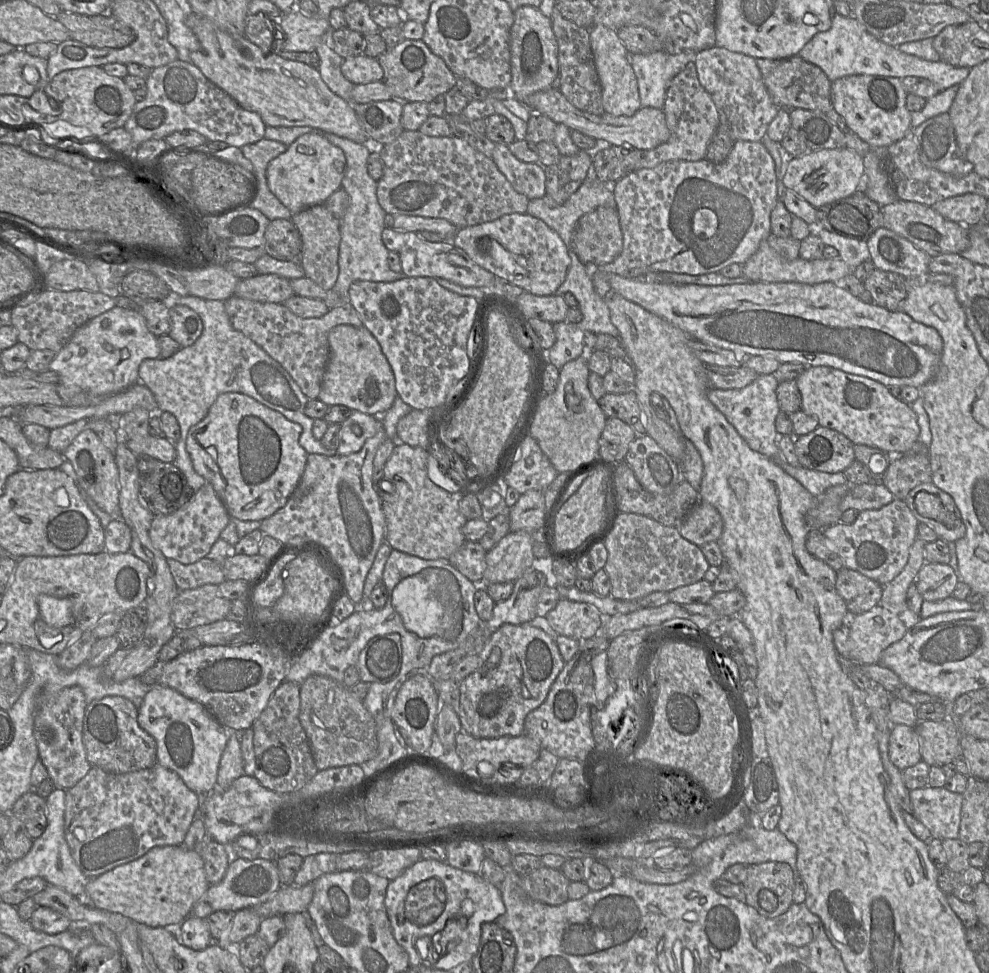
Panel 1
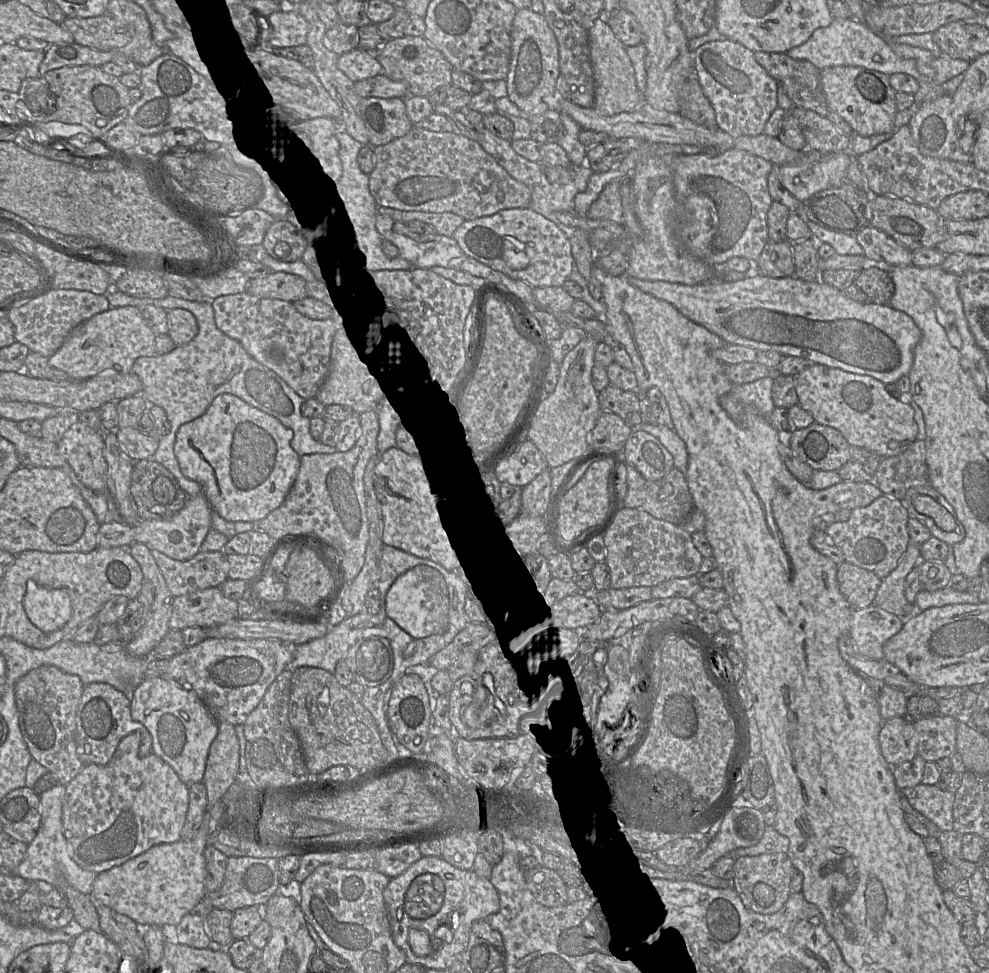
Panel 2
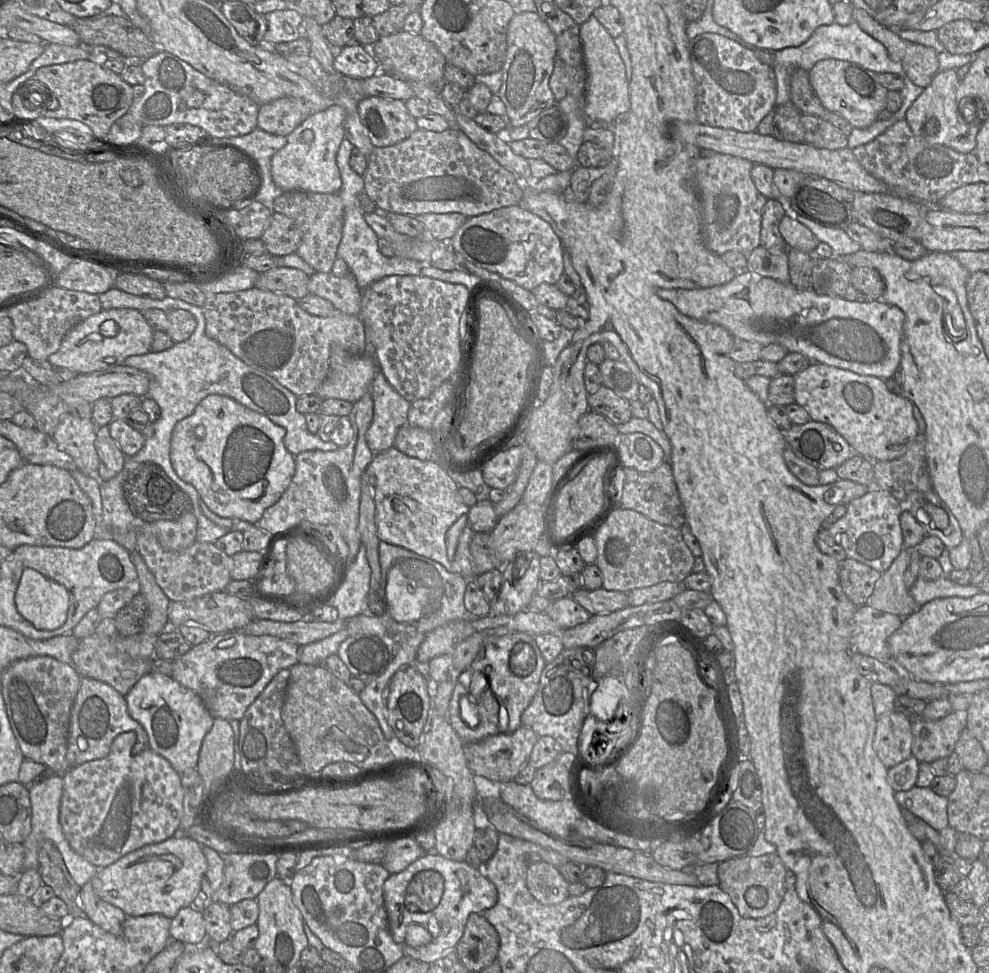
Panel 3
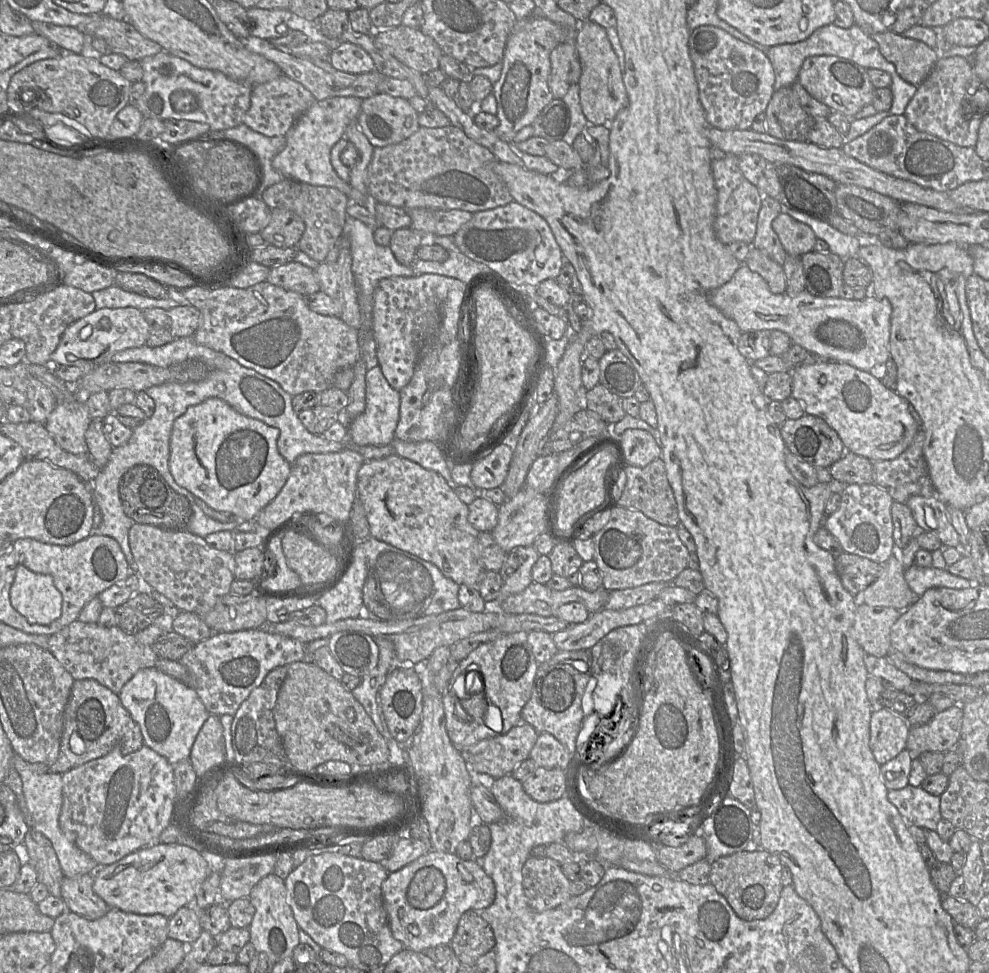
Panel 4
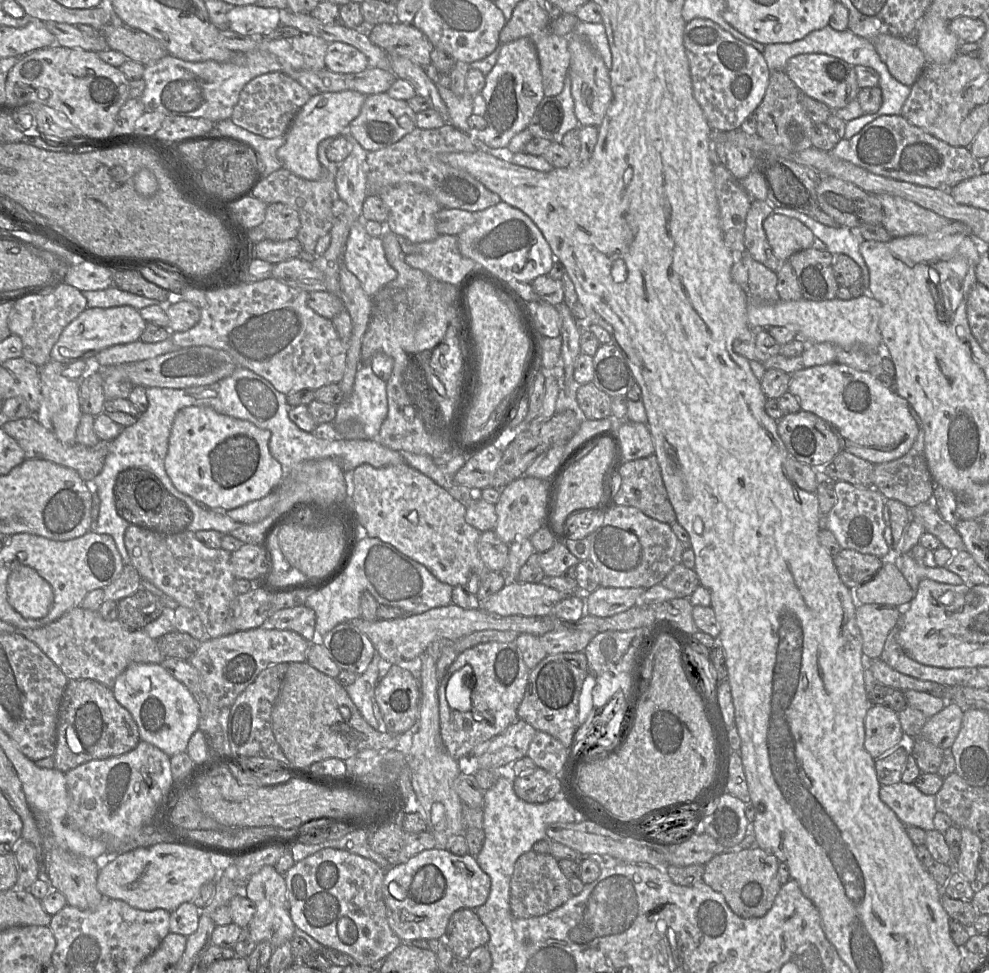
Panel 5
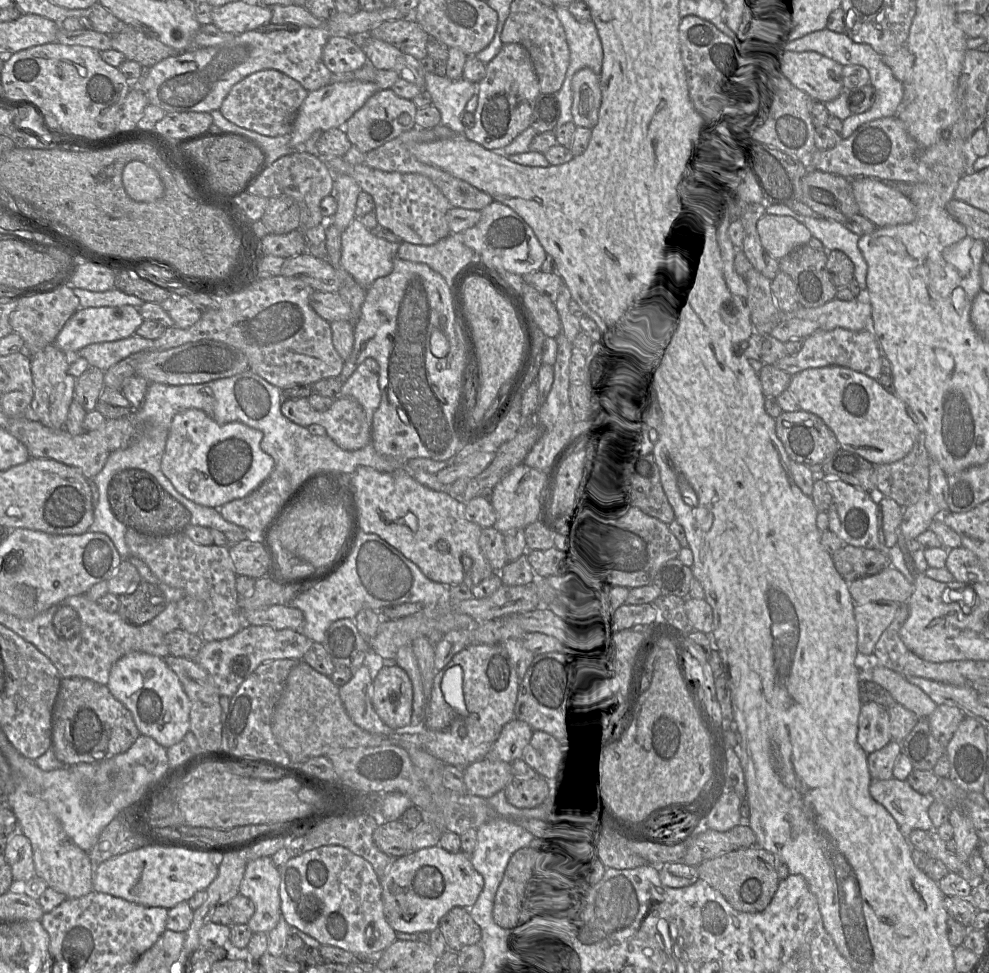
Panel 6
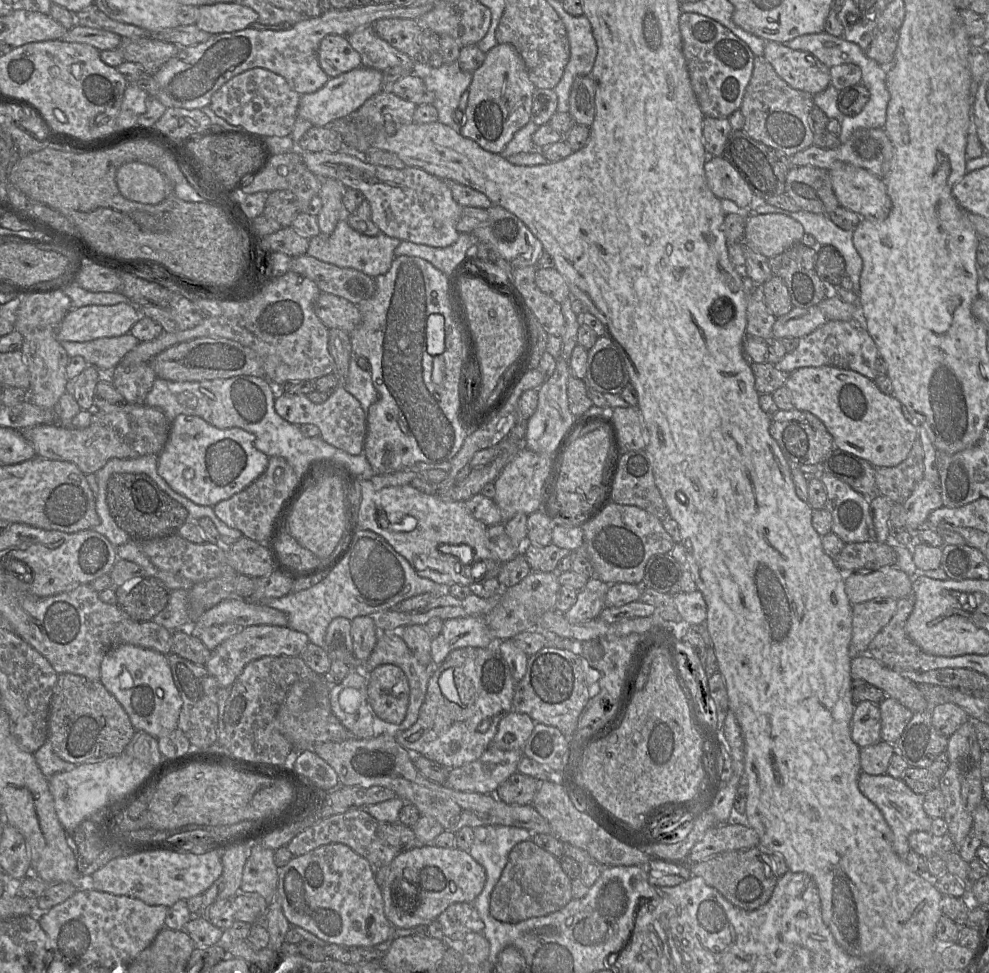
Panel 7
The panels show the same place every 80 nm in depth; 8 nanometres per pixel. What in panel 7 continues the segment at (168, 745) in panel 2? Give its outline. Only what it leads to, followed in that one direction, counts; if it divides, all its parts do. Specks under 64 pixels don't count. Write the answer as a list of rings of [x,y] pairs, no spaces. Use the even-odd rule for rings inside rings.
[[[130,644],[119,645],[104,656],[99,681],[121,704],[136,730],[158,739],[177,728],[182,699],[166,655]]]

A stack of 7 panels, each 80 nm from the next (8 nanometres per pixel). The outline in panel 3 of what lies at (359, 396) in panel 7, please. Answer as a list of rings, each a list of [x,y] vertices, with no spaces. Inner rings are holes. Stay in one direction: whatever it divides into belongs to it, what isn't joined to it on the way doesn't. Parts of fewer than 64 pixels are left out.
[[[381,370],[370,385],[373,400],[373,418],[365,438],[369,449],[378,454],[394,445],[398,430],[407,424],[410,402],[388,382]]]

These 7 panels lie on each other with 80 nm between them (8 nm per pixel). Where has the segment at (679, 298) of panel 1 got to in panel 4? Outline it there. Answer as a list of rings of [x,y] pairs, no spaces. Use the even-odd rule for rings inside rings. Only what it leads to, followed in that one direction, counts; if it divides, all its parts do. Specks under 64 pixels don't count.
[[[742,264],[724,285],[707,294],[708,301],[725,317],[733,320],[742,332],[780,330],[786,333],[793,344],[806,349],[819,360],[846,363],[860,370],[870,371],[884,365],[890,358],[890,327],[892,305],[886,298],[868,295],[864,299],[841,297],[818,297],[807,291],[796,295],[774,294],[766,281],[756,272]]]

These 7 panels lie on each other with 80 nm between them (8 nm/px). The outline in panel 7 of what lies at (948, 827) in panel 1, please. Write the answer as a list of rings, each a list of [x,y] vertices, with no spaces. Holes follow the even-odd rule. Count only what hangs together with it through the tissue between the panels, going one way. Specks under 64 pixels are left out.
[[[862,772],[858,778],[858,788],[882,813],[893,833],[893,849],[905,861],[910,851],[910,834],[915,831],[932,833],[932,818],[923,808],[924,795],[913,792],[900,778],[893,778],[887,774],[870,775]]]

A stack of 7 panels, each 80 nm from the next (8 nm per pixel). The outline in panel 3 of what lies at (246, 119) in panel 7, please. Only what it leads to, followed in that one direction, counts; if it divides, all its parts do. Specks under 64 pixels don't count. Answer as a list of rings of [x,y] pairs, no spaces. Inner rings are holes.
[[[282,97],[261,105],[257,127],[270,134],[287,136],[310,115],[305,101],[295,97]]]

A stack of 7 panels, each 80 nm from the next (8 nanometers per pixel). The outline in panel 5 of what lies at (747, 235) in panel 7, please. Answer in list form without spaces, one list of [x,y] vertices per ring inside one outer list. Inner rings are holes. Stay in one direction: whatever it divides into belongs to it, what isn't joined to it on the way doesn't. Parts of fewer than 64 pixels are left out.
[[[771,214],[768,216],[763,222],[763,229],[773,254],[780,261],[784,261],[782,266],[793,254],[810,248],[815,238],[811,230],[800,221],[780,214]]]

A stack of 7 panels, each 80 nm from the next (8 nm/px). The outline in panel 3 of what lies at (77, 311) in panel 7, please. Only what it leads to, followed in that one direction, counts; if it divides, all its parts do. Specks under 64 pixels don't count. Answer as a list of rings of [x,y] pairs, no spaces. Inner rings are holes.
[[[131,308],[102,310],[74,326],[63,338],[59,349],[48,357],[53,366],[66,367],[77,374],[104,370],[112,365],[123,365],[126,358],[151,351],[154,330],[147,323],[142,311]]]

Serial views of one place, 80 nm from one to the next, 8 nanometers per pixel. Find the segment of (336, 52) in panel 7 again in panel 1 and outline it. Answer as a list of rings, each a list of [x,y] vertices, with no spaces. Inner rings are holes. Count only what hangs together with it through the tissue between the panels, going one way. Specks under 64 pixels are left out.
[[[360,54],[343,59],[343,75],[354,85],[383,81],[384,71],[376,58]]]

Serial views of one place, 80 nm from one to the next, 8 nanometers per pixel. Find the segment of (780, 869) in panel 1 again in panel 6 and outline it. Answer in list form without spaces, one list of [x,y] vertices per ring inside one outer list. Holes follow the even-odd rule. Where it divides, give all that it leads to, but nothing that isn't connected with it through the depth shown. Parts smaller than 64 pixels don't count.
[[[755,845],[730,851],[697,866],[699,878],[719,891],[725,900],[739,912],[758,913],[770,904],[780,879],[775,869],[775,857]]]

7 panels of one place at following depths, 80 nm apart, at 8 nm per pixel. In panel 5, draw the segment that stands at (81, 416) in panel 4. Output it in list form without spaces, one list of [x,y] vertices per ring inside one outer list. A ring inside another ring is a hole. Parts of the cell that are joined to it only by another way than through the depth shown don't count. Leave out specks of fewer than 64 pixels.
[[[51,359],[39,368],[40,405],[38,411],[33,415],[60,441],[65,444],[74,444],[76,443],[76,430],[82,414],[79,402],[79,380],[64,376],[62,374],[63,365],[63,363]]]

